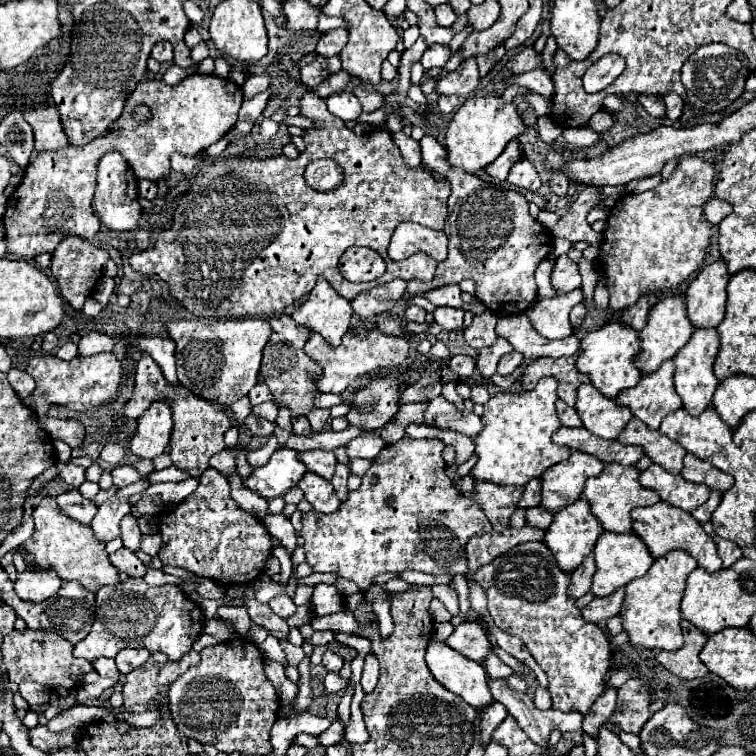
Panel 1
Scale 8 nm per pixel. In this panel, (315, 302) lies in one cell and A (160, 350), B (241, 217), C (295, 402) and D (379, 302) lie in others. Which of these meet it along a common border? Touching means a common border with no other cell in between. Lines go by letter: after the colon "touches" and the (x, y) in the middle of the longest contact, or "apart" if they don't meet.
A: apart
B: touches (331, 286)
C: touches (300, 324)
D: touches (351, 308)

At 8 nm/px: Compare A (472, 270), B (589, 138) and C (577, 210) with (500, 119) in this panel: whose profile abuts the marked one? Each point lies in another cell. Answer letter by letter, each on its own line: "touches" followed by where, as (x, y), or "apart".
A: touches (453, 168)
B: apart
C: apart

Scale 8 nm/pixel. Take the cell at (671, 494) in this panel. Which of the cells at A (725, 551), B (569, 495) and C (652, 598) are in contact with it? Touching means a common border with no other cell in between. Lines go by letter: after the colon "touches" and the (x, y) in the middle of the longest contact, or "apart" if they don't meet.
A: apart
B: apart
C: apart

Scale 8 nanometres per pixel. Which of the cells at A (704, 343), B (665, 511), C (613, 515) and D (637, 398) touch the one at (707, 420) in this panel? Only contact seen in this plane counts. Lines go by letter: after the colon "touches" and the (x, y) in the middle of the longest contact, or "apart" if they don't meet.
A: touches (694, 414)
B: apart
C: apart
D: touches (667, 415)

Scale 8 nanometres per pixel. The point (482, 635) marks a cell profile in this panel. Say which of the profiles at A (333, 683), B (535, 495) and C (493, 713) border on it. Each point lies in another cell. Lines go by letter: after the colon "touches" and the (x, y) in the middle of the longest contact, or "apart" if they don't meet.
A: apart
B: apart
C: apart

